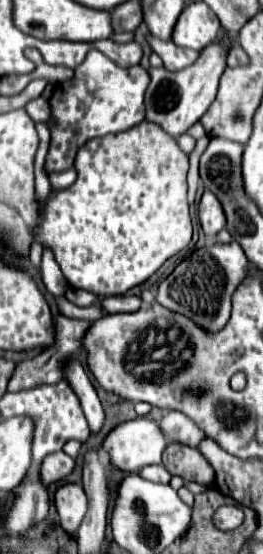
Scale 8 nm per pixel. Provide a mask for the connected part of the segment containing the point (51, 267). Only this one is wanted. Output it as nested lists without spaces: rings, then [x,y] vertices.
[[[49,250],[43,252],[43,262],[41,262],[41,280],[47,288],[49,294],[53,294],[53,298],[59,298],[65,294],[67,290],[67,282],[57,266],[57,262],[53,260],[53,254]]]

